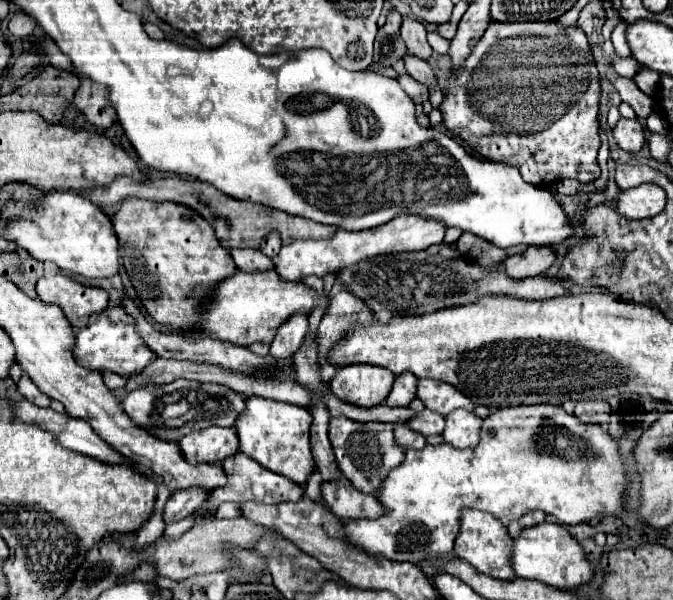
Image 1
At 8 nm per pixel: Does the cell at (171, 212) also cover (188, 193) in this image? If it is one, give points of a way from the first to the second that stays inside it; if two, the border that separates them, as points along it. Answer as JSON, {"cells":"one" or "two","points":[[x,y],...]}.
{"cells":"two","points":[[122,203],[128,199],[143,199],[179,203],[180,205],[188,206],[212,225],[220,245],[224,249],[230,250]]}

